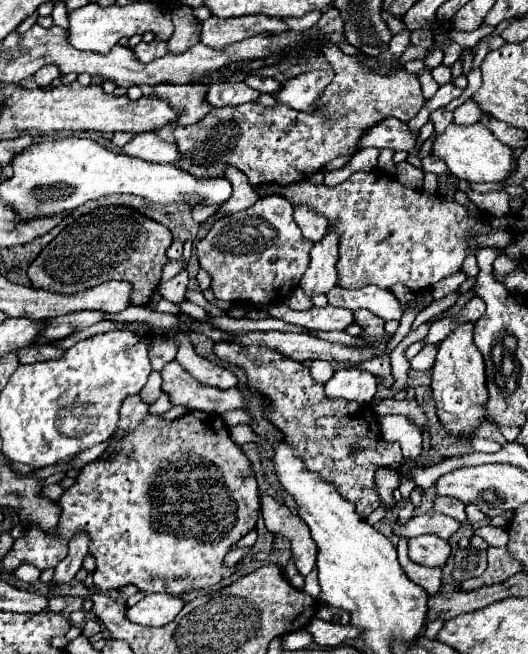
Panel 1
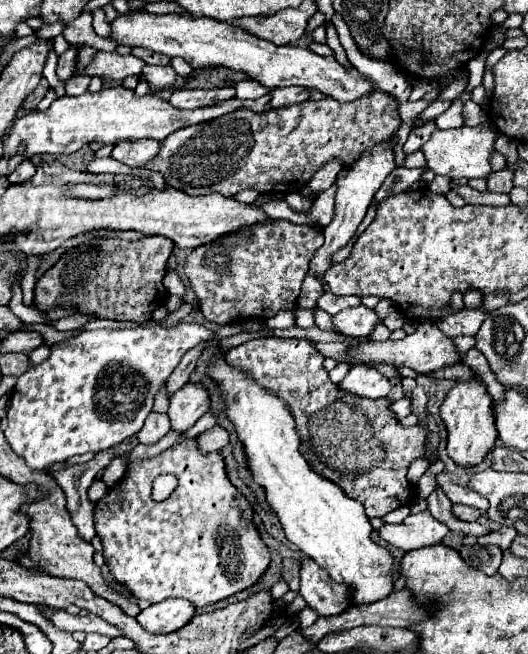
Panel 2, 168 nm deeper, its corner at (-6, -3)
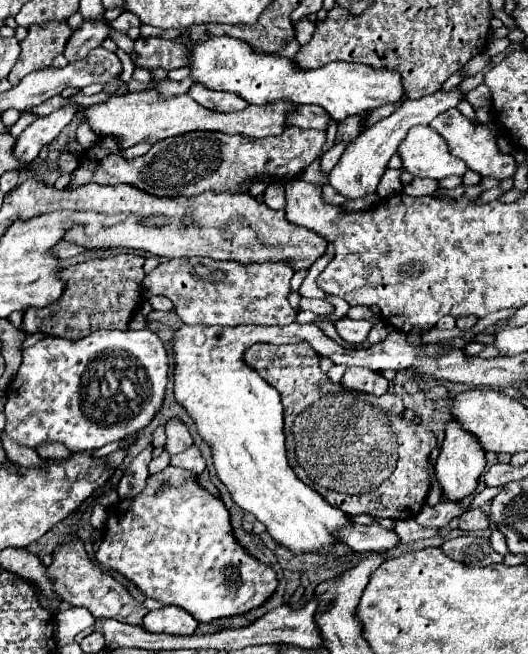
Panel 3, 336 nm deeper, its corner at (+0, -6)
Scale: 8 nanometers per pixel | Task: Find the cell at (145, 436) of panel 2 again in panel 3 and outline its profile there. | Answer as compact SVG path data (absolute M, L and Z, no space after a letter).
M147 447L145 451L141 451L131 461L131 465L127 467L127 471L123 473L123 477L119 481L119 487L117 487L117 493L119 493L121 499L135 497L135 495L139 495L145 489L145 481L149 477L147 465L151 461L151 451L153 451L153 447Z

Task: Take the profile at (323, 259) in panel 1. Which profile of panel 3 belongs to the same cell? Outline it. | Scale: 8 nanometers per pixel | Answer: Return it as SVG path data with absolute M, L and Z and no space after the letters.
M453 87L451 91L439 89L437 93L427 95L427 97L421 97L421 99L415 99L415 101L413 101L413 99L405 99L405 101L401 103L401 107L399 107L393 115L389 115L389 117L377 121L375 125L371 125L369 129L365 129L365 131L345 149L345 153L343 153L341 159L339 159L339 163L337 163L337 165L331 169L331 173L329 173L329 183L331 183L331 187L335 187L335 189L337 189L341 195L345 195L347 199L357 199L357 197L363 197L363 195L373 193L373 191L377 189L377 185L379 185L381 175L383 175L385 169L387 169L389 159L395 155L395 149L397 149L399 143L405 139L407 131L409 131L411 127L415 127L415 125L429 125L437 115L441 115L441 113L453 109L453 107L457 107L463 99L465 99L465 93L463 93L459 87Z

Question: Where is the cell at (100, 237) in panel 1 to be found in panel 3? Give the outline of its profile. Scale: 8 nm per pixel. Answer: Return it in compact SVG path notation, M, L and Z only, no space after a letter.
M119 253L107 259L91 259L61 271L61 279L67 283L61 299L49 307L25 311L21 329L27 335L43 333L47 337L63 337L71 341L83 339L99 329L127 329L131 315L137 311L141 301L139 283L145 277L143 263L145 259L139 255Z

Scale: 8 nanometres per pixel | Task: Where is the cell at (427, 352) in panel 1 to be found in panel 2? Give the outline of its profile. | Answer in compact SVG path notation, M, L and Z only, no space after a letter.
M457 336L456 339L453 339L453 342L456 345L458 353L463 357L468 350L475 346L474 336Z

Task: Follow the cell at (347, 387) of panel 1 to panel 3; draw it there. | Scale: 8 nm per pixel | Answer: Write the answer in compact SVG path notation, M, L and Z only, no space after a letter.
M349 367L341 383L347 389L355 389L355 391L371 393L371 395L383 395L387 393L387 387L389 387L389 381L381 373L369 367Z

